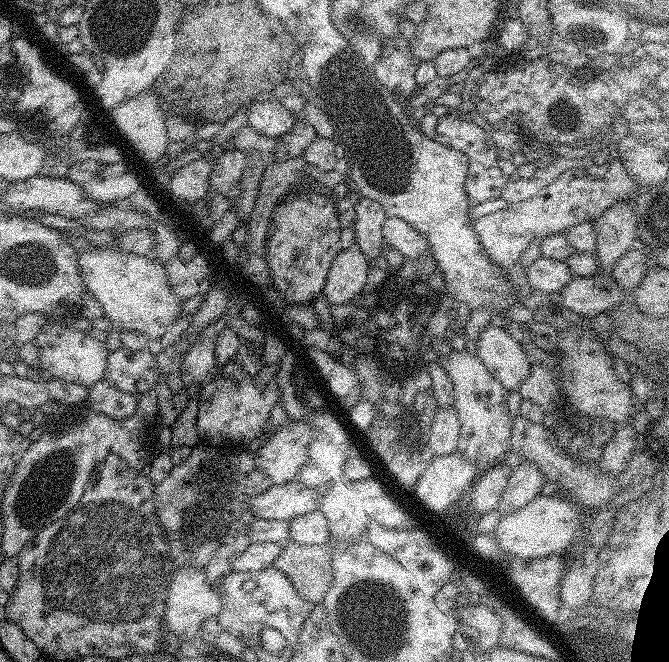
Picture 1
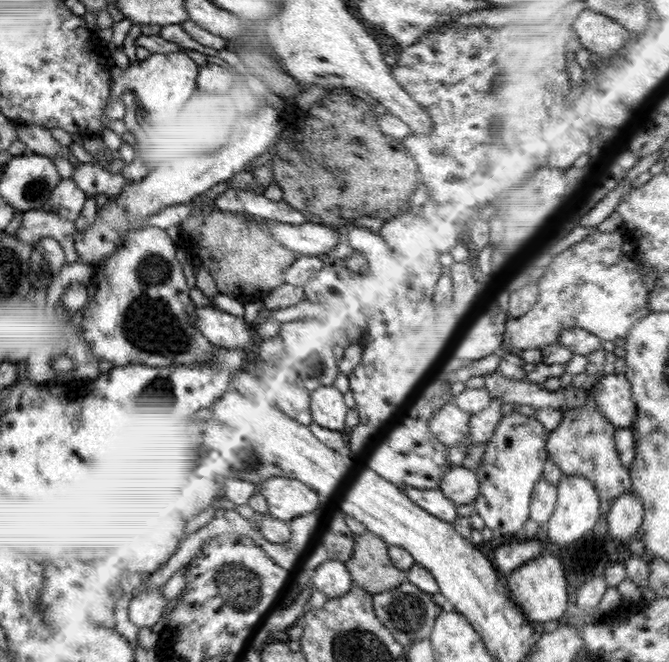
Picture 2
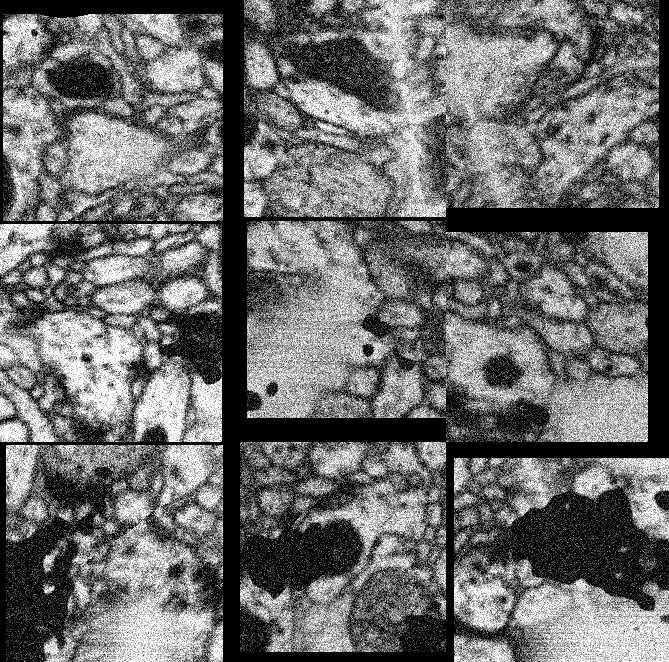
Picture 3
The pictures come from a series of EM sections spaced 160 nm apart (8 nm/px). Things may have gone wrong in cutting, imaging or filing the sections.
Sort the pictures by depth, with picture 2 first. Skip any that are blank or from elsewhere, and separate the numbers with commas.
2, 3, 1

